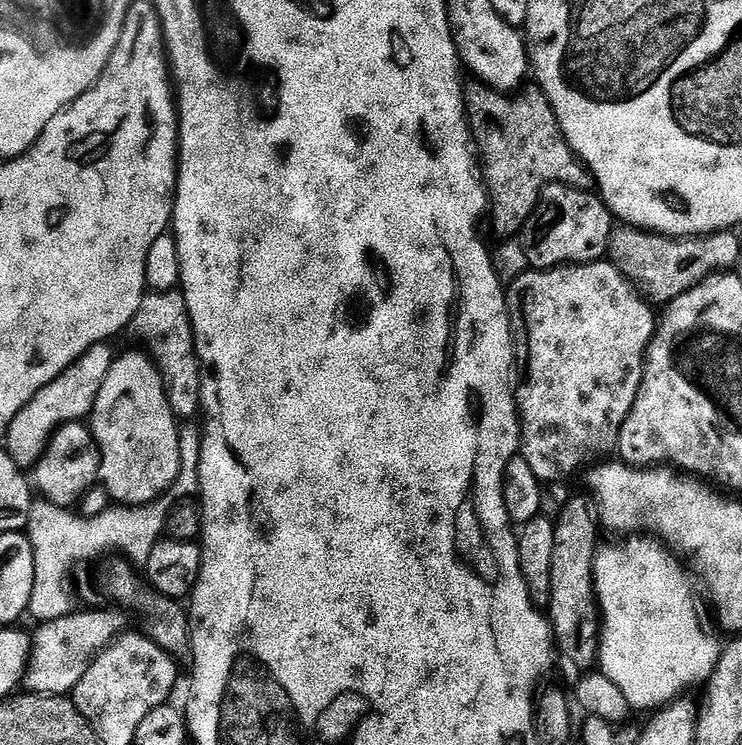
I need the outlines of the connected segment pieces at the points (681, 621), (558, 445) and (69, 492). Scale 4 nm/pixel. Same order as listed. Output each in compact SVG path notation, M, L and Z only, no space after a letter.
M632 534L621 544L601 547L592 563L594 597L602 621L598 628L599 671L618 686L633 709L659 710L671 704L687 684L694 683L703 672L703 676L711 673L719 662L722 644L704 629L700 612L696 609L696 596L692 593L692 580L679 559L681 557L659 539L648 534Z
M611 262L573 264L547 270L528 270L507 285L506 295L518 368L519 371L524 371L521 376L519 373L518 383L514 388L516 411L520 417L520 447L526 462L530 462L530 470L534 470L536 477L548 485L554 483L555 480L564 480L567 476L574 475L579 468L587 469L595 465L597 461L604 458L599 458L599 456L606 455L611 448L613 451L619 445L620 431L634 406L640 383L644 377L644 357L648 355L648 347L652 342L652 336L656 333L658 316L657 313L656 316L652 313L653 305L633 288L631 282Z
M83 423L63 424L52 434L52 439L34 466L34 488L45 501L57 506L72 506L83 497L98 480L100 456L96 451L92 433Z

